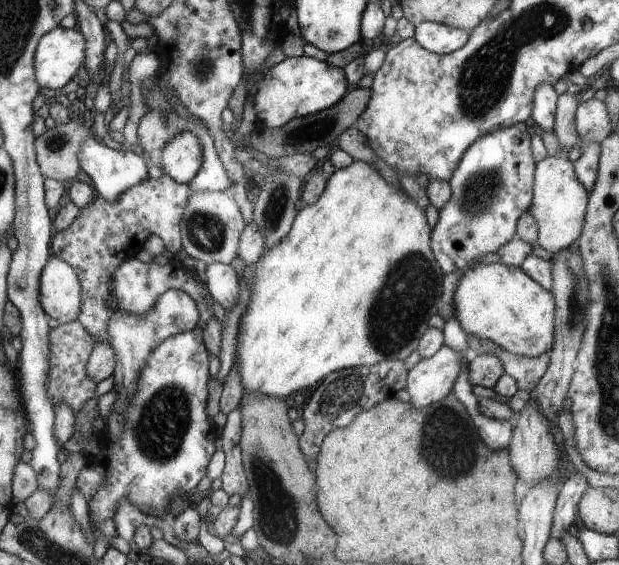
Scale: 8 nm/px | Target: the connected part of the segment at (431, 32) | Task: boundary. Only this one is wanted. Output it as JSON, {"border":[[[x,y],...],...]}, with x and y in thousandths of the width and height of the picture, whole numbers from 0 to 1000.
{"border":[[[704,39],[674,41],[666,69],[708,97],[730,94],[758,73],[758,55]]]}

